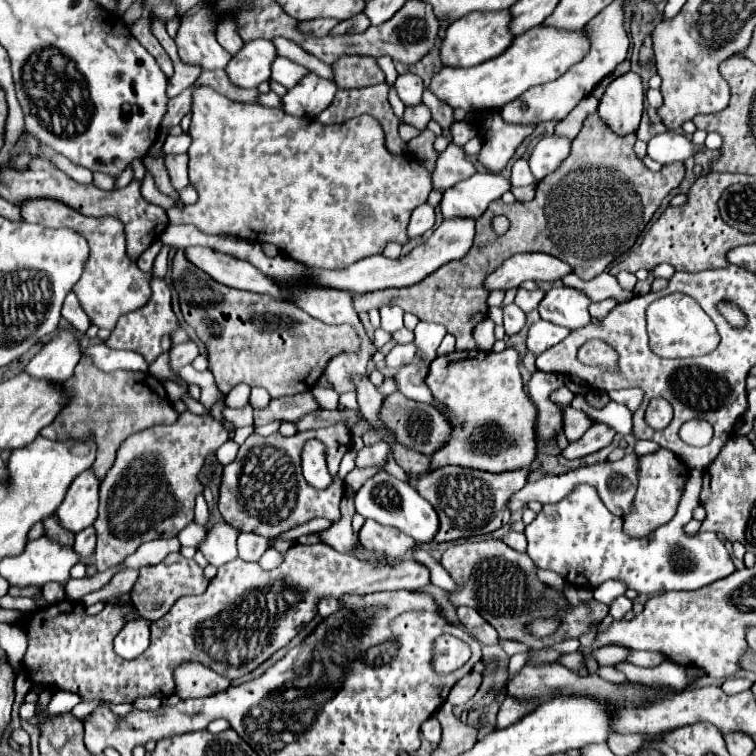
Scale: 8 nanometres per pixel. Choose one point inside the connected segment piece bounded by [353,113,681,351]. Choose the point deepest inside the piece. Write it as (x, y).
(590, 211)

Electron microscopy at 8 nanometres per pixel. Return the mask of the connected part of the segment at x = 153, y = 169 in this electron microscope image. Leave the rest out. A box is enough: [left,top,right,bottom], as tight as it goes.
[143,153,179,197]

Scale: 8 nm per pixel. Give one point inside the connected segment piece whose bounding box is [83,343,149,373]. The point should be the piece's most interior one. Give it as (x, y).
(101, 357)

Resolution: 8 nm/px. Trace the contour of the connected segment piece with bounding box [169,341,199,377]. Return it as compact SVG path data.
M193 341L189 343L183 343L183 345L175 345L171 351L169 351L169 367L171 367L171 373L175 373L179 377L179 369L189 365L195 357L197 357L199 349Z

